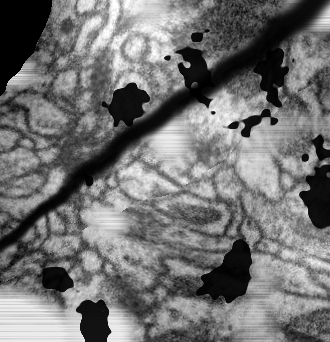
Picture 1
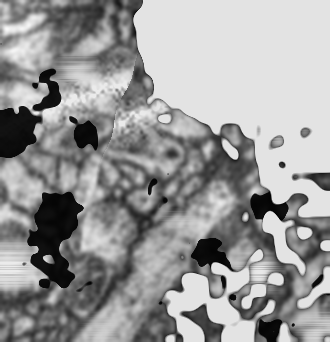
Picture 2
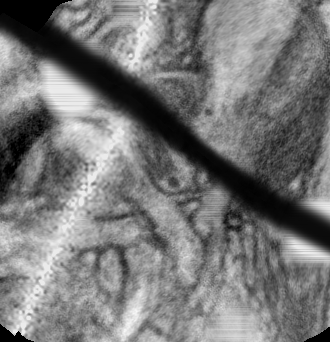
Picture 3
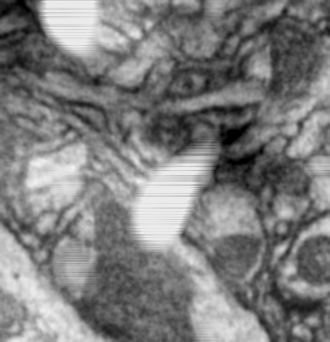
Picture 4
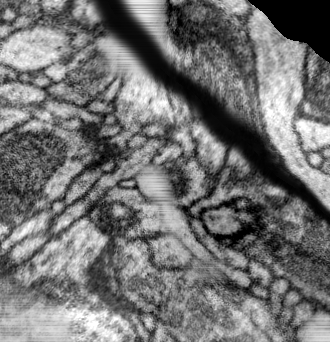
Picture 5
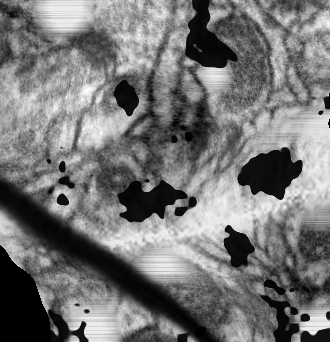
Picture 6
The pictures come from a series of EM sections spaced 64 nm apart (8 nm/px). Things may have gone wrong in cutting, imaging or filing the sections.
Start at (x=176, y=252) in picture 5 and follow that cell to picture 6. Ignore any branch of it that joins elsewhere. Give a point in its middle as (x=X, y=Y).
(x=65, y=136)

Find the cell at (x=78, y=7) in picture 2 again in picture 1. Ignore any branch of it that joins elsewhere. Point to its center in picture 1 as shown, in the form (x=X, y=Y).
(x=187, y=317)

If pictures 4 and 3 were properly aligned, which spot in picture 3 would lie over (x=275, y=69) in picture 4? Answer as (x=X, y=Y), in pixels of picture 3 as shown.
(x=31, y=141)

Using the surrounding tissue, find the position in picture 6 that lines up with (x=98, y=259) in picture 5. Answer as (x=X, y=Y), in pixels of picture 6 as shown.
(x=114, y=55)

